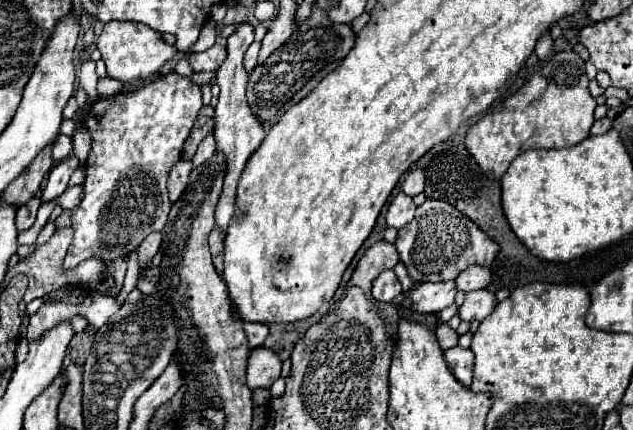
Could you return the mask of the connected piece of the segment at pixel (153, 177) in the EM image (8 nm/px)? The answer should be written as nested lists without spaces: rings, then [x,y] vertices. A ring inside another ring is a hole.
[[[175,71],[167,77],[133,91],[119,93],[111,99],[111,105],[97,103],[91,107],[89,117],[95,121],[85,121],[93,135],[93,147],[87,157],[87,177],[83,183],[83,201],[73,209],[73,229],[75,237],[67,249],[63,269],[75,269],[81,261],[89,257],[101,257],[111,261],[115,257],[131,253],[139,243],[155,231],[161,231],[167,223],[171,201],[167,197],[167,171],[181,159],[181,149],[189,137],[195,117],[201,109],[201,89],[193,85],[187,77],[177,75]]]

